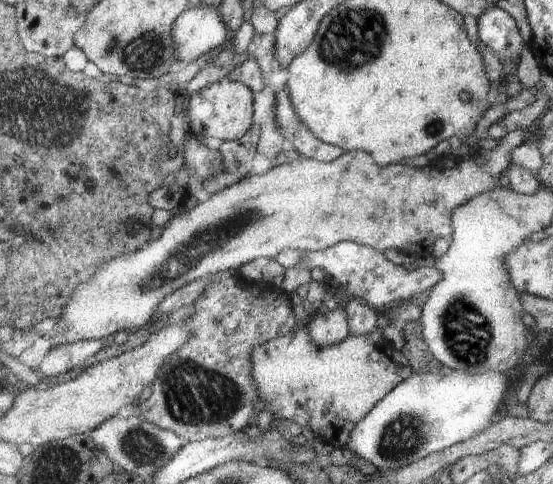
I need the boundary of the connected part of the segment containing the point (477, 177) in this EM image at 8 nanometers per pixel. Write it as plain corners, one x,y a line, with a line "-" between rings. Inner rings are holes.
517,129
499,140
501,145
496,150
482,152
486,164
480,164
471,155
465,162
458,162
453,169
440,170
433,166
414,168
400,162
384,168
370,152
356,150
347,151
334,163
303,156
296,162
284,161
265,175
243,178
238,184
216,193
206,201
200,201
188,214
184,212
172,217
160,239
151,241
138,252
117,256
116,260
105,260
91,281
80,284
76,296
72,296
72,302
68,304
66,314
57,318
58,324
66,328
66,332
54,338
40,336
22,352
18,361
39,372
40,364
54,346
111,340
122,330
131,333
149,326
159,316
160,304
183,286
222,272
238,272
248,262
263,263
288,249
324,251
341,242
354,241
382,252
396,248
416,258
422,257
427,261
434,259
434,246
438,238
446,238
450,243
454,240
453,215
457,208
468,204
480,194
498,188
506,168
512,166
512,151
516,150
516,146
528,143
531,143
529,131

